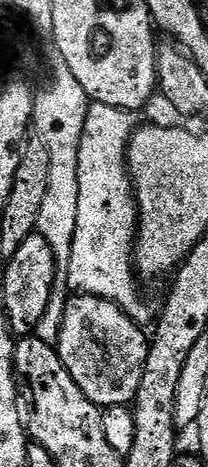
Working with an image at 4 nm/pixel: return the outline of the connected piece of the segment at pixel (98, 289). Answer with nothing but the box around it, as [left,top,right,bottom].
[64,102,152,326]

